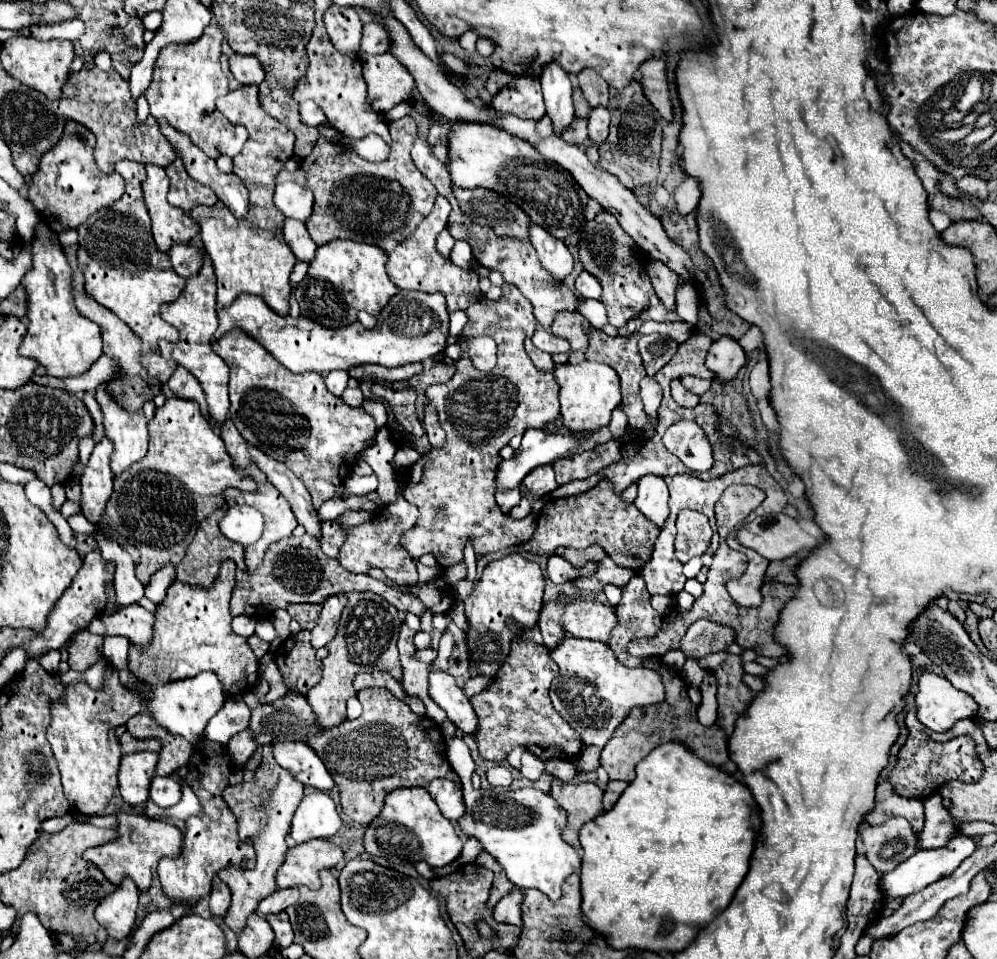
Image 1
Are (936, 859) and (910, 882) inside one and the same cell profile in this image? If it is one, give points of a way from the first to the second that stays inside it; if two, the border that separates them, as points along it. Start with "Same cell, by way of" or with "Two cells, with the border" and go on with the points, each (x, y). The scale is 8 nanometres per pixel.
Same cell, by way of (922, 872)

